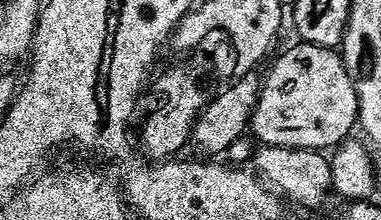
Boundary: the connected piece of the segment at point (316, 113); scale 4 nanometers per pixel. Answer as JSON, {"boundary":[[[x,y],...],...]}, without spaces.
{"boundary":[[[297,43],[286,54],[282,55],[272,66],[266,80],[263,79],[257,102],[257,109],[251,120],[250,132],[260,140],[261,145],[271,148],[288,148],[288,149],[308,149],[310,151],[326,152],[337,149],[353,135],[353,128],[358,124],[359,116],[359,96],[355,88],[355,84],[351,80],[351,76],[347,72],[347,68],[343,64],[341,55],[335,50],[326,47],[316,46],[315,44]]]}

